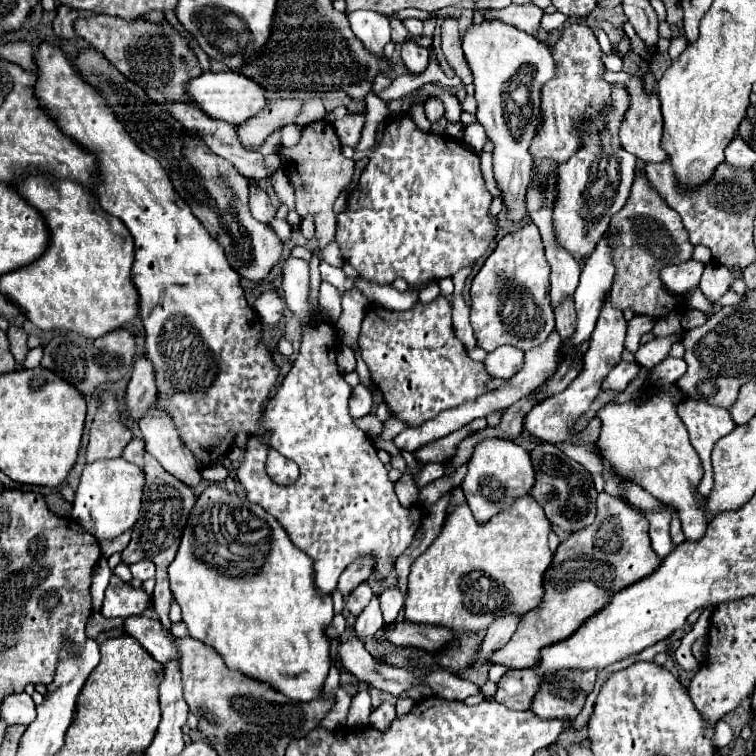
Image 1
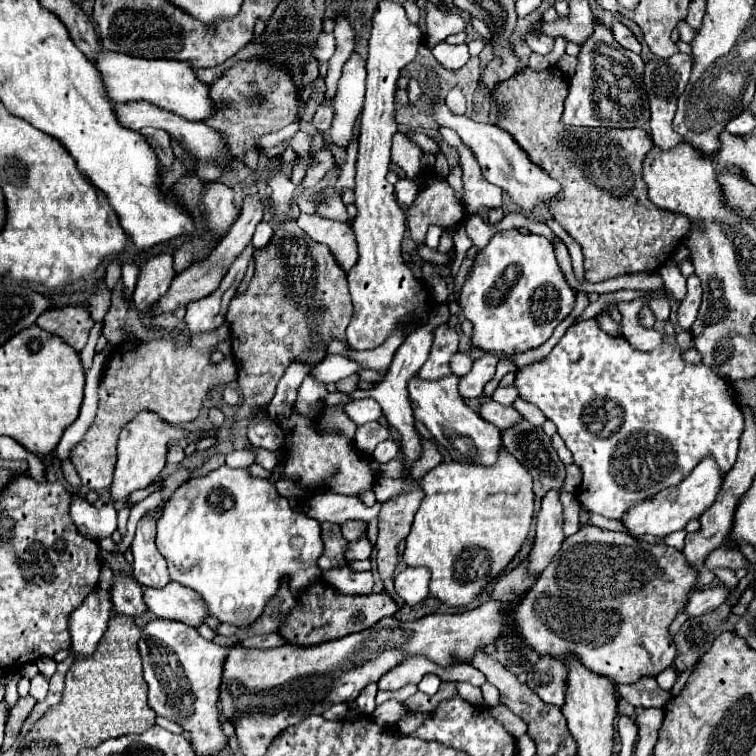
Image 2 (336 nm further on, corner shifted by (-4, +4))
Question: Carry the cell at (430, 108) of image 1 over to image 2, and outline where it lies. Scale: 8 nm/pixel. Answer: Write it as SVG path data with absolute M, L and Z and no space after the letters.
M452 88L446 96L446 104L448 108L454 112L454 114L464 114L466 110L466 100L464 100L464 94L458 90L458 88Z

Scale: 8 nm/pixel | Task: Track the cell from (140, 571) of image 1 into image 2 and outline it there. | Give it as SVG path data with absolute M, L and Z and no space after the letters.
M142 518L136 528L134 542L130 546L134 554L134 578L142 586L162 588L170 582L166 558L158 552L156 544L156 522L150 518Z

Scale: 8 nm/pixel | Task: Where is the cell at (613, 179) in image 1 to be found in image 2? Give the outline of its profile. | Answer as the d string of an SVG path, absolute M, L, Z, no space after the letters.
M596 20L592 36L582 44L576 74L564 102L562 124L586 128L644 128L648 130L648 94L644 88L644 62L638 54L622 48L612 32Z

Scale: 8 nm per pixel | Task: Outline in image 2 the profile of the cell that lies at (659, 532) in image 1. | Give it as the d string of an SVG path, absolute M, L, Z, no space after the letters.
M594 318L592 320L578 322L578 324L572 324L546 358L538 360L534 364L528 364L528 366L518 368L516 370L514 388L518 390L518 394L520 394L522 400L538 406L542 410L542 414L550 422L556 424L558 434L562 436L562 440L566 442L566 448L574 456L574 464L578 464L582 468L582 484L578 488L578 500L588 510L592 510L592 512L596 512L600 516L606 516L610 520L622 520L622 516L630 510L630 506L640 504L640 502L652 498L654 494L662 492L666 486L672 486L672 484L682 482L682 478L686 478L686 474L690 474L690 470L706 454L712 454L716 460L732 460L732 464L734 464L734 458L736 458L736 452L738 452L740 434L744 430L744 418L742 418L742 412L738 408L738 402L736 402L736 396L734 396L734 388L730 384L726 384L718 374L714 374L708 366L704 366L704 364L684 364L682 362L682 350L678 350L674 346L668 346L668 344L662 344L656 350L650 350L650 352L634 350L626 342L626 338L622 338L622 336L614 338L614 336L606 334L600 328L598 320L594 320Z

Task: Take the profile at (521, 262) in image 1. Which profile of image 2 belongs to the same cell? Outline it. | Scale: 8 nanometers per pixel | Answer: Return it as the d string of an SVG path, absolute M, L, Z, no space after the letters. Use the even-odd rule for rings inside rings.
M504 230L504 232L496 232L488 246L478 254L476 264L472 268L470 278L464 282L462 292L460 292L460 308L462 314L474 324L474 336L472 336L472 344L486 350L486 352L506 352L506 354L518 354L530 348L536 348L540 344L544 344L554 328L566 318L570 316L570 312L574 310L576 304L576 294L574 290L570 290L570 286L566 286L562 282L562 270L556 262L552 244L538 234L522 234L518 230ZM508 266L516 266L518 274L516 280L508 286L508 288L500 288L502 296L500 302L492 300L492 292L498 290L498 282L504 284L504 272Z

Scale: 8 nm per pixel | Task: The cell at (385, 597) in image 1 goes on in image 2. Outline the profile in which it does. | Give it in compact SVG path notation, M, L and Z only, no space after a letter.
M406 568L394 578L394 590L408 606L416 606L428 596L428 582L430 572L426 568Z

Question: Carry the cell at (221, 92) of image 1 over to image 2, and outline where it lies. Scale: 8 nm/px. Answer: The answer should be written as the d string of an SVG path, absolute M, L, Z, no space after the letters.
M102 50L96 58L96 68L102 76L108 96L114 102L134 102L144 100L168 112L174 112L190 122L204 122L214 114L214 100L210 96L210 86L202 82L188 62L180 60L146 60L126 54L114 54Z

